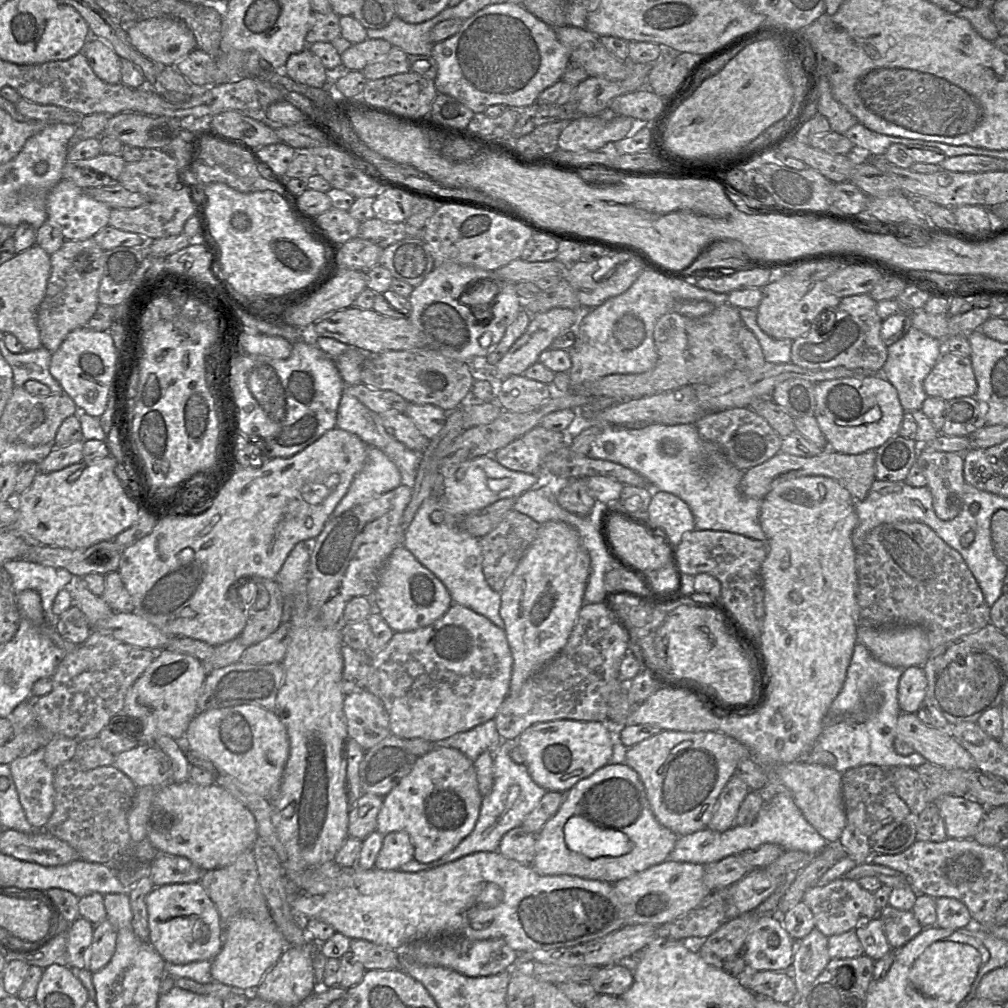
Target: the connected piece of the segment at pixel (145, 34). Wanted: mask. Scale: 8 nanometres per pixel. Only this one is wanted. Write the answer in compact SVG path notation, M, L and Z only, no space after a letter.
M154 17L125 27L133 47L155 63L174 65L197 48L193 32L174 17Z

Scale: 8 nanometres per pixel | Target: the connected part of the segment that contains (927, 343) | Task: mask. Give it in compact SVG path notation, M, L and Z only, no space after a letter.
M911 326L906 334L888 346L887 351L888 356L882 367L881 375L896 388L904 412L912 413L921 410L922 404L927 397L923 386L924 379L944 353L943 341Z

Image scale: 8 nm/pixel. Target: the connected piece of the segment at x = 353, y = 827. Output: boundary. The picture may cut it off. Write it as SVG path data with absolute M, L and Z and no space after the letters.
M362 793L348 813L348 836L360 840L367 838L377 827L377 816L383 797Z

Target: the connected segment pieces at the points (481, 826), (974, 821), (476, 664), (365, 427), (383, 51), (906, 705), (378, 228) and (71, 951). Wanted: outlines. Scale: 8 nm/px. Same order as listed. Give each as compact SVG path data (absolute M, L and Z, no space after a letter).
M503 740L495 753L493 787L491 792L483 797L479 817L472 832L440 859L430 863L421 863L412 859L399 868L401 871L416 873L439 867L466 855L478 852L496 852L502 837L513 828L522 825L526 816L548 791L533 781L525 764L517 764L510 758L509 753L514 744L517 744L516 741Z
M944 795L935 801L944 821L946 834L952 839L972 839L987 809L968 798Z
M452 604L441 618L429 626L413 631L395 632L384 649L376 655L372 655L372 667L379 677L380 699L389 714L391 734L404 740L422 738L436 744L444 744L451 736L471 730L489 720L494 720L502 703L509 694L513 669L513 656L503 629L498 628L485 616L465 606Z
M346 388L339 403L336 428L357 435L367 444L367 448L362 469L354 477L346 495L335 507L331 517L337 517L350 508L379 497L402 484L408 485L412 490L413 479L420 463L420 454L408 449L404 444L390 436L382 425L381 415L349 395Z
M367 38L363 42L352 44L341 54L342 64L350 70L362 71L367 65L387 55L391 48L392 44L384 39Z
M910 666L903 670L898 685L898 703L901 712L917 713L923 703L927 678L923 666Z
M374 217L361 222L358 237L368 240L381 248L386 248L407 237L421 237L421 230L405 222L385 222Z
M78 917L70 924L67 930L67 954L70 968L87 968L87 956L92 944L94 927L94 924L82 917Z

